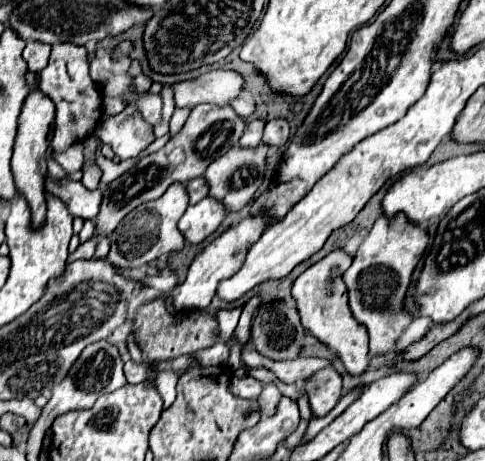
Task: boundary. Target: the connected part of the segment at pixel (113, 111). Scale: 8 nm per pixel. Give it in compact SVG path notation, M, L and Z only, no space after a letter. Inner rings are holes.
M104 97L102 103L102 112L107 115L114 116L118 113L121 113L126 108L126 106L126 102L123 99L106 99L106 97Z

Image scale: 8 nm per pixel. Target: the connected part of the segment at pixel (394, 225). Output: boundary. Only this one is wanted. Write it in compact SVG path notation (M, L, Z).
M400 213L400 217L392 217L392 221L382 215L370 229L364 243L358 247L350 269L344 273L350 309L354 317L368 327L370 359L394 349L412 319L416 319L412 311L406 311L404 299L412 283L412 271L422 259L428 243L428 229L422 225L408 225L408 217L404 217L404 213Z

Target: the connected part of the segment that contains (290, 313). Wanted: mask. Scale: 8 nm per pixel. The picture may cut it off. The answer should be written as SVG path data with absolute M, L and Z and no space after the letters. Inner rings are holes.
M276 299L260 305L252 319L252 333L250 333L250 345L264 357L274 361L286 361L296 359L304 347L306 329L300 323L300 315L296 313L296 305L292 299Z

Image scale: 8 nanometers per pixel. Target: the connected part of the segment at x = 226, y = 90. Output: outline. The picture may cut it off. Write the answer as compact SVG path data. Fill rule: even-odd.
M212 69L190 81L172 85L176 107L194 109L198 103L230 105L244 91L244 77L232 69Z

